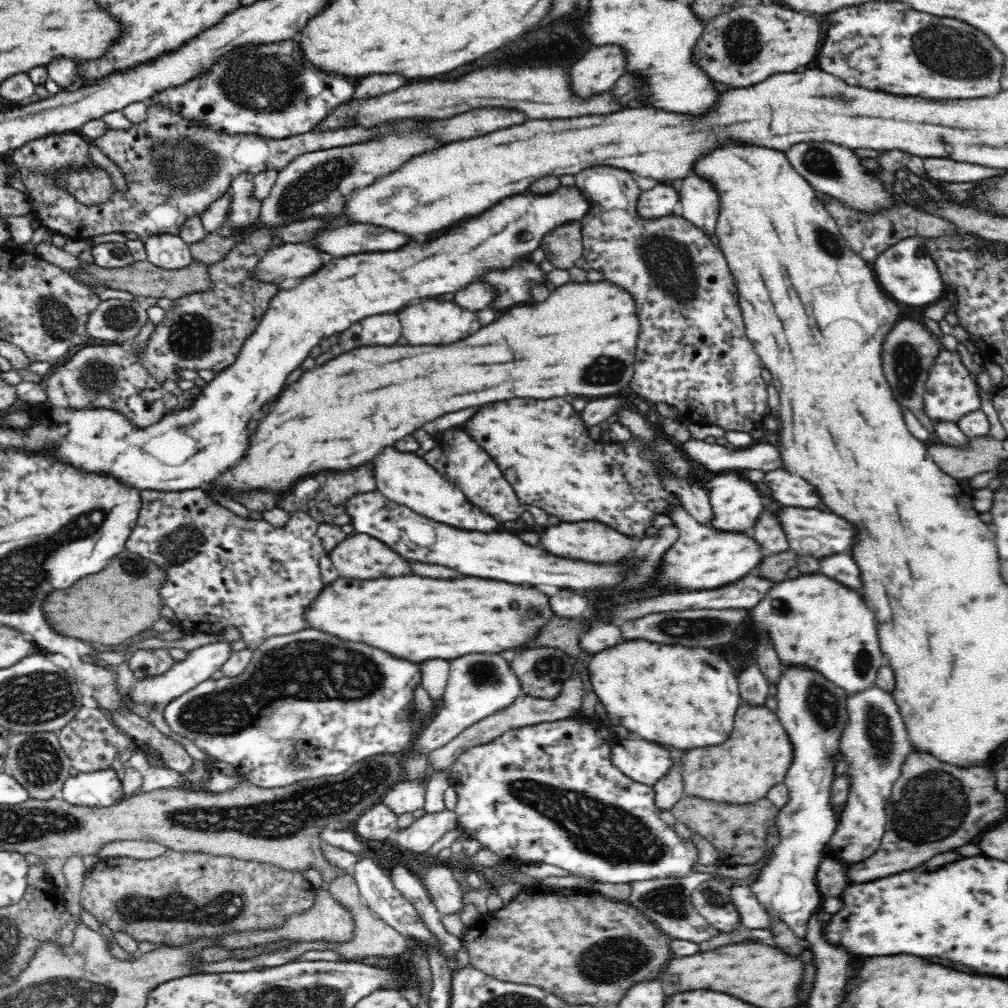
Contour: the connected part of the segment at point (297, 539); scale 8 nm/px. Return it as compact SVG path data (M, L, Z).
M146 489L142 494L139 524L128 538L126 548L164 571L166 578L160 588L162 604L172 609L174 623L186 635L218 634L230 624L238 628L246 649L253 652L267 638L291 635L306 628L303 610L325 586L320 560L328 556L317 535L320 525L315 518L296 510L289 514L284 526L274 526L263 519L237 516L212 501L202 489L182 492Z

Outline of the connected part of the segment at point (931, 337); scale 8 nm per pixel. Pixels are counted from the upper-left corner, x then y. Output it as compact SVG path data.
M904 320L894 324L882 341L883 373L892 389L893 396L903 409L910 410L918 421L932 432L932 442L934 442L936 438L933 436L935 432L933 432L932 419L924 411L924 394L930 368L943 348L941 340L922 323Z

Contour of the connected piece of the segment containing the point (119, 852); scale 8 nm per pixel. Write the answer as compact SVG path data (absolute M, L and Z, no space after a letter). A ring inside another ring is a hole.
M113 840L103 844L98 856L110 858L134 858L148 860L156 858L165 851L166 846L157 842L144 842L139 840Z

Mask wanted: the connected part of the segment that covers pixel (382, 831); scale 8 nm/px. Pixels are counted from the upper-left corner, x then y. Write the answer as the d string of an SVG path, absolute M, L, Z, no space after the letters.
M384 802L375 804L353 822L357 836L364 842L387 839L397 827L398 815Z

